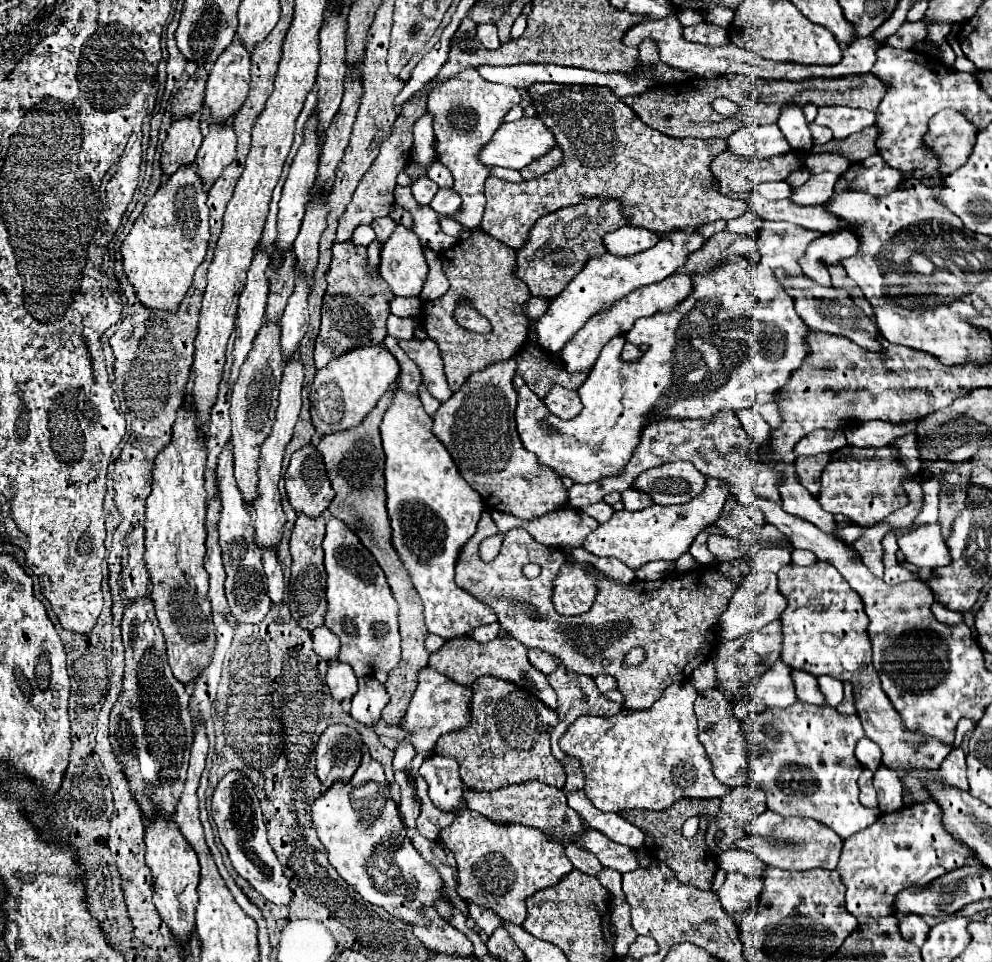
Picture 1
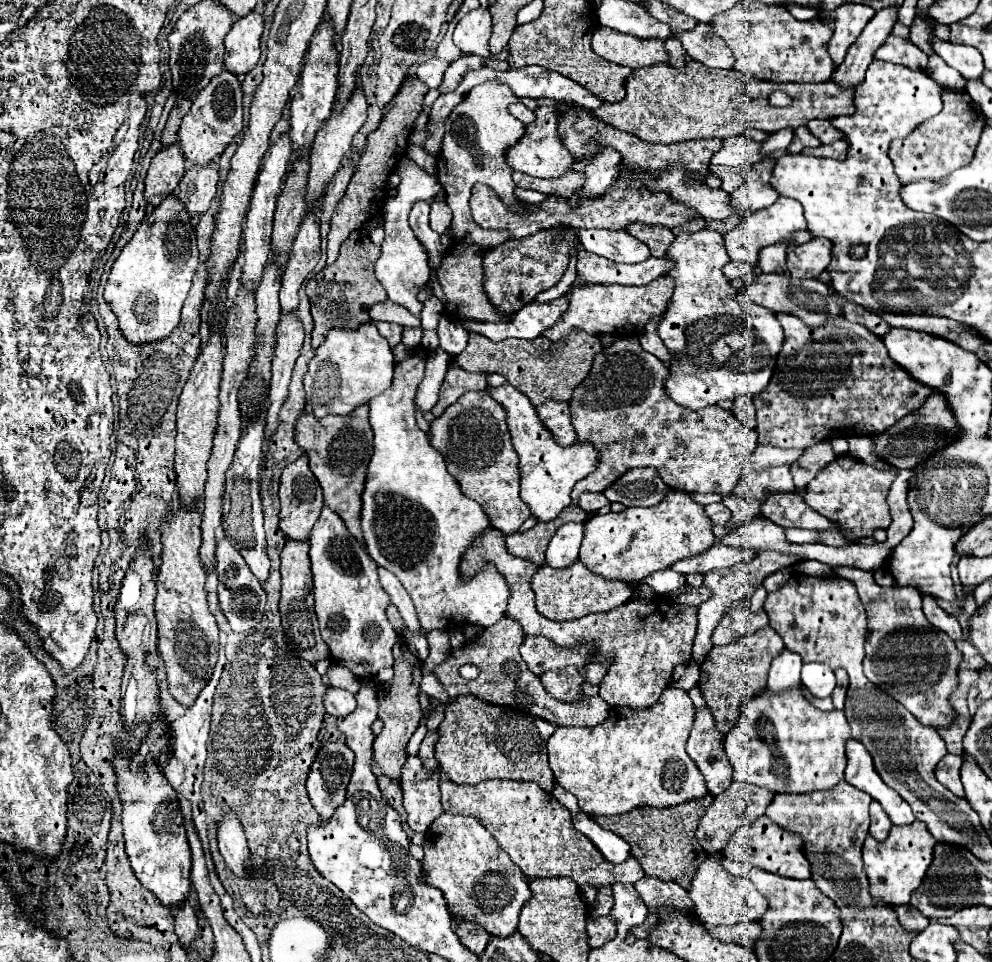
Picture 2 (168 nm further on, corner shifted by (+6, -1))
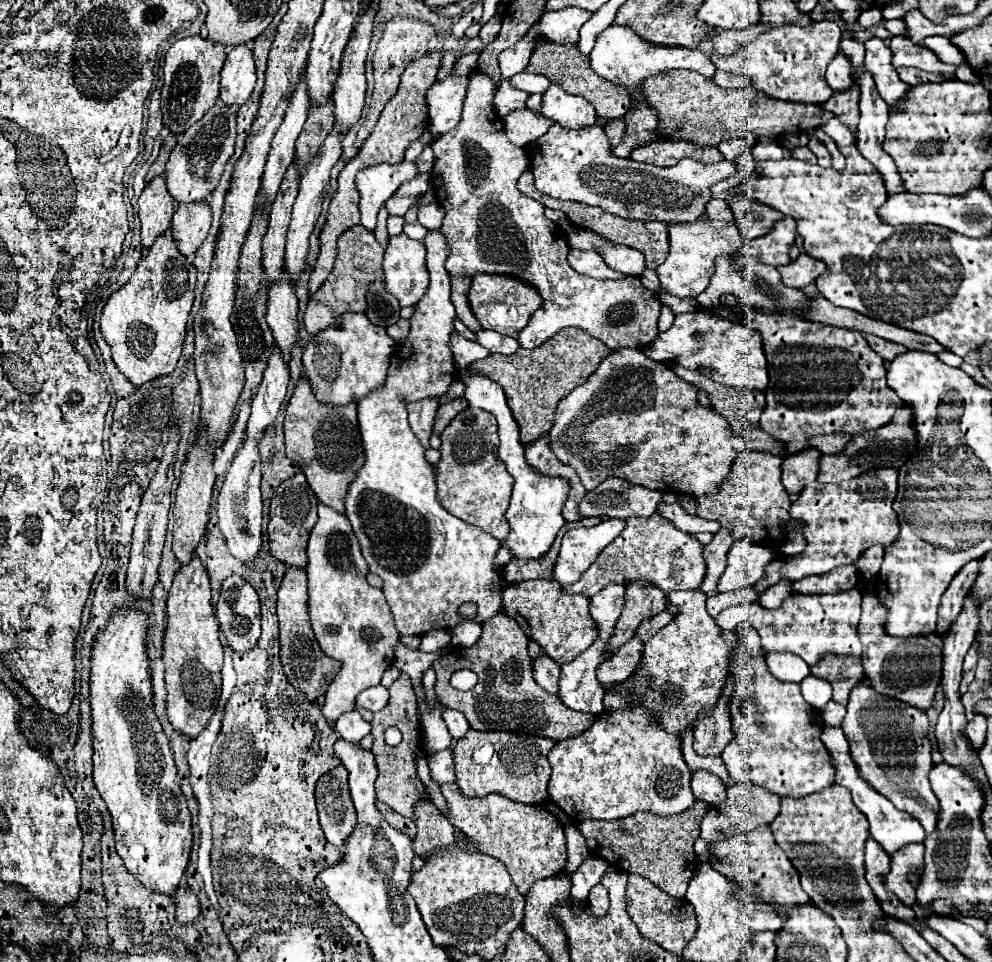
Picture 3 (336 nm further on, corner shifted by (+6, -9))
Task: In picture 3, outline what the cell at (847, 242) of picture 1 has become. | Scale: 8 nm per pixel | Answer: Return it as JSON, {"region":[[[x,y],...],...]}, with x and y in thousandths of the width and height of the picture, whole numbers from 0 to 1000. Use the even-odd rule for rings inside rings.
{"region":[[[806,264],[802,270],[798,270],[796,274],[784,279],[788,293],[796,299],[810,299],[806,295],[819,295],[823,293],[823,287],[827,287],[827,283],[831,283],[831,272],[829,270],[819,270],[815,268],[815,264]]]}

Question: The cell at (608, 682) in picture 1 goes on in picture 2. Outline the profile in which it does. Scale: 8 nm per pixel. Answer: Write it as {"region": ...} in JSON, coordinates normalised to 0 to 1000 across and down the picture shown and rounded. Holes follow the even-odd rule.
{"region":[[[599,686],[597,690],[593,690],[591,692],[591,707],[595,709],[595,711],[605,711],[607,709],[607,705],[611,703],[611,699],[613,699],[613,686],[609,688],[605,688],[605,686]]]}

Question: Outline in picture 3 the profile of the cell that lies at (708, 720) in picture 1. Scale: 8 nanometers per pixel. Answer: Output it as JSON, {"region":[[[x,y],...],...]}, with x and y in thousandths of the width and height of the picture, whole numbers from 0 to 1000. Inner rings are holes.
{"region":[[[708,798],[698,802],[698,823],[704,832],[710,832],[718,838],[726,836],[732,830],[730,813],[722,805],[708,800]]]}

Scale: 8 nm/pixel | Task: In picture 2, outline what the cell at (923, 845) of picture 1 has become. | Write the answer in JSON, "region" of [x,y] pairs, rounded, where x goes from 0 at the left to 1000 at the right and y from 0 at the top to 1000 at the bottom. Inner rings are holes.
{"region":[[[923,852],[917,859],[899,861],[895,867],[895,873],[891,875],[883,875],[875,869],[869,881],[869,892],[871,892],[875,915],[879,919],[879,931],[899,942],[915,940],[919,927],[929,919],[929,913],[940,896],[942,877],[944,877],[944,871],[935,865],[933,857],[927,852]]]}

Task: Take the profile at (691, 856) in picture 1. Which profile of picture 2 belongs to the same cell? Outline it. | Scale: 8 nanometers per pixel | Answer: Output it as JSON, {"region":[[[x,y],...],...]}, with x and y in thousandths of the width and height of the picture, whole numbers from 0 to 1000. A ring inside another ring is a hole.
{"region":[[[712,825],[710,830],[704,832],[696,832],[677,840],[639,840],[631,846],[623,846],[623,848],[597,848],[597,852],[623,867],[625,871],[629,871],[635,877],[635,890],[639,890],[643,894],[643,898],[647,900],[651,911],[669,915],[669,917],[681,917],[688,923],[694,925],[694,919],[698,917],[698,911],[702,909],[702,898],[706,898],[706,894],[712,894],[712,886],[706,881],[700,865],[704,859],[704,852],[708,850],[710,842],[714,840],[714,836],[718,834],[718,827]]]}

